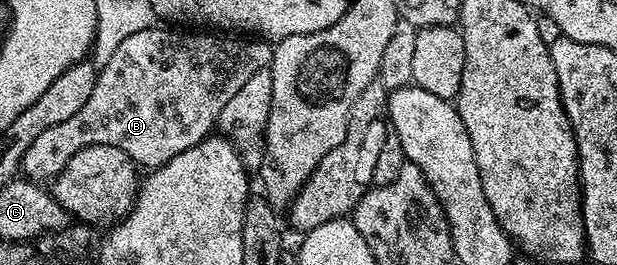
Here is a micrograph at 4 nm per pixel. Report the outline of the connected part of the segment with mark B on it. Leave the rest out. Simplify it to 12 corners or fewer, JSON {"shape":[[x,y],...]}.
{"shape":[[155,26],[24,150],[53,181],[116,146],[146,170],[215,131],[265,39]]}

